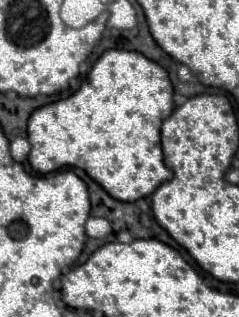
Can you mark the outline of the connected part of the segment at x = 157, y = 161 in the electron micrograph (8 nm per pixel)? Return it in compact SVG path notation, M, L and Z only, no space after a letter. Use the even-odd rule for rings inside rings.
M108 50L92 66L76 94L46 104L28 120L32 152L30 166L48 174L64 166L82 168L112 198L134 202L150 196L162 182L172 178L164 164L160 126L172 114L174 88L168 72L132 50Z

